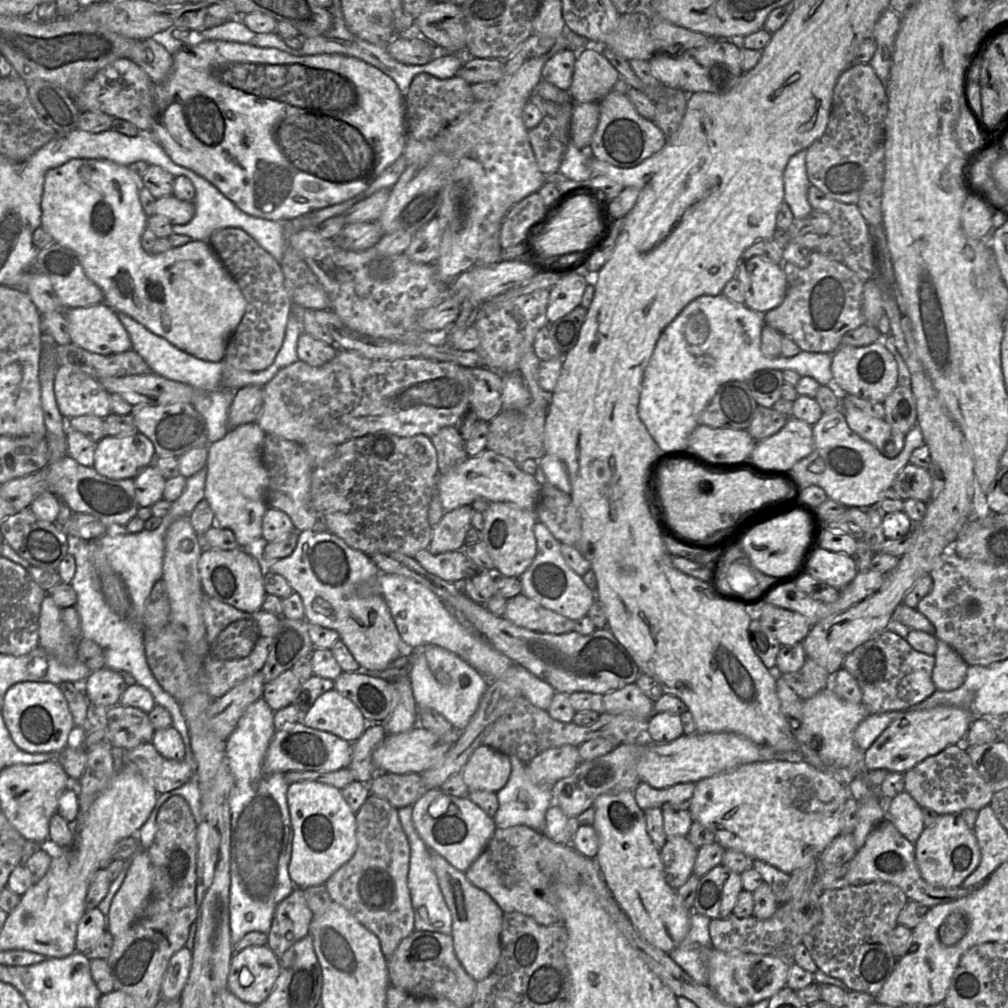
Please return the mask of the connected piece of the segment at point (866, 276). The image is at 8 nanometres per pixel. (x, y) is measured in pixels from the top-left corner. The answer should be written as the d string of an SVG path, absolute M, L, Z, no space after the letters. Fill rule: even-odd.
M810 185L808 189L807 198L813 210L823 211L830 216L832 227L829 231L829 235L838 242L841 248L843 254L842 263L855 272L862 281L871 279L873 266L868 224L860 213L857 205L845 204L830 199L821 190L812 185Z

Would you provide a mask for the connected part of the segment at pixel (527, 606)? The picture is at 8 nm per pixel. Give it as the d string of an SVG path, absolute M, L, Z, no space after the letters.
M522 593L507 600L504 617L514 625L528 630L564 634L574 630L574 621L542 607Z

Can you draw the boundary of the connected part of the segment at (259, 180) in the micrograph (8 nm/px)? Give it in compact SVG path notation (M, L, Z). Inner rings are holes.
M223 40L184 44L172 58L172 67L166 78L153 85L156 119L151 130L152 136L174 163L205 178L248 215L272 221L288 221L344 202L365 191L404 152L408 140L405 97L391 77L361 59L342 54L294 56L277 48Z

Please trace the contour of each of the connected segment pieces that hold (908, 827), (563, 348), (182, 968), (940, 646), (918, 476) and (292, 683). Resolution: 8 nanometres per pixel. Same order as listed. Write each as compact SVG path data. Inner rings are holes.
M905 791L888 801L886 818L912 844L917 841L924 829L921 807Z
M578 305L567 315L549 323L550 336L564 356L578 341L580 329L586 318L587 309Z
M185 946L176 951L168 962L161 984L161 998L180 999L191 967L192 953Z
M937 640L932 681L938 691L953 691L965 681L968 665L946 642Z
M908 463L897 475L893 490L902 499L917 499L927 502L932 493L932 478L928 469Z
M292 669L284 671L277 678L266 683L263 698L273 711L278 711L293 703L300 680Z

